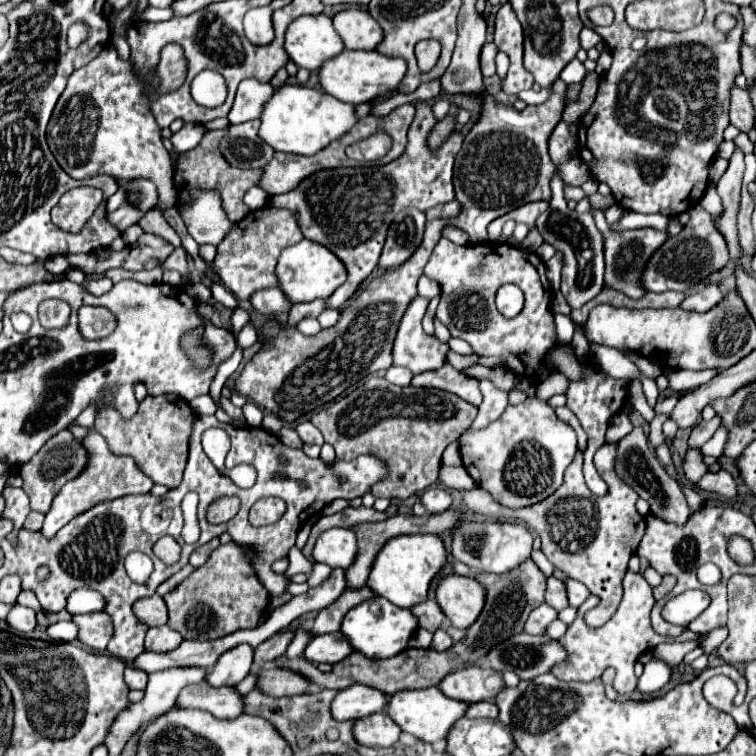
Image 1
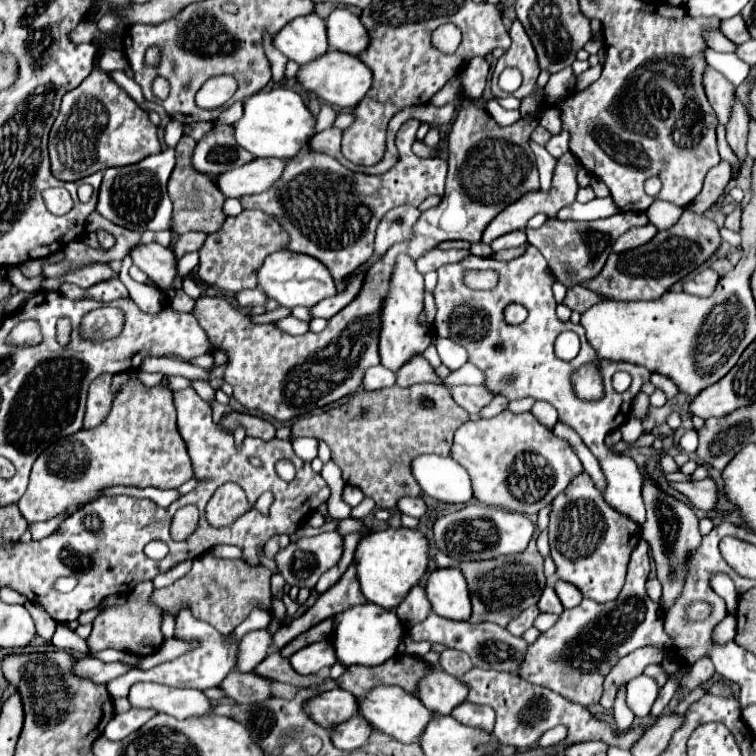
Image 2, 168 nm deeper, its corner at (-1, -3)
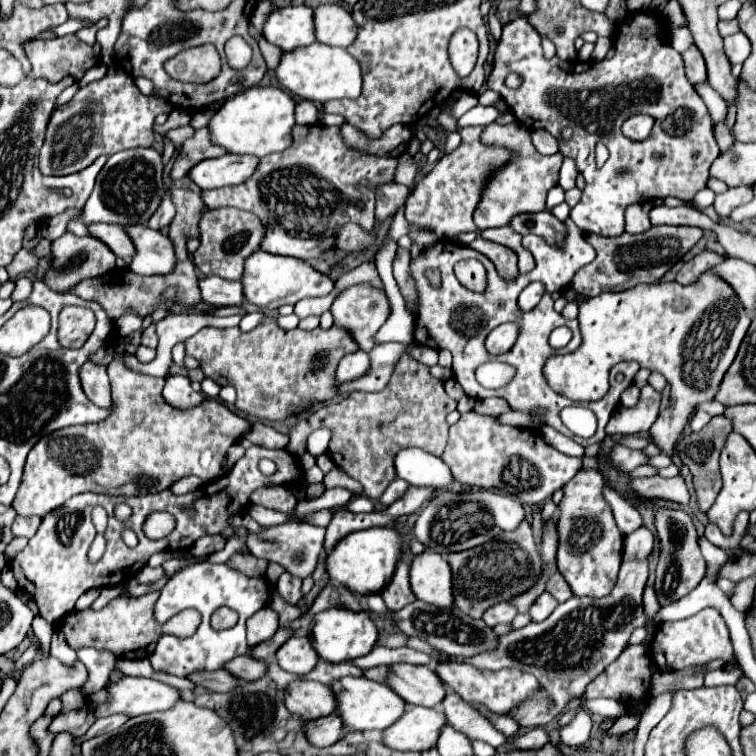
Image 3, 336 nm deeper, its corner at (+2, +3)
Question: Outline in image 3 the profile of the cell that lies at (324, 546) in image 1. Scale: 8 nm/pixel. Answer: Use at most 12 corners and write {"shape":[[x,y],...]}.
{"shape":[[284,522],[250,532],[246,548],[292,576],[314,572],[324,528]]}

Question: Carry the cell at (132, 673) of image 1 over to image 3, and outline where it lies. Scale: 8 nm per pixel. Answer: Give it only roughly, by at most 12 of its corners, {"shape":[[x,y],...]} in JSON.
{"shape":[[122,678],[106,690],[106,714],[132,718],[168,710],[176,688],[150,678]]}

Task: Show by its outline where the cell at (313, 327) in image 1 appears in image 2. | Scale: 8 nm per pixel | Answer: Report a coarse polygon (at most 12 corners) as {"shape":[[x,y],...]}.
{"shape":[[287,316],[277,326],[289,334],[309,332],[309,322]]}

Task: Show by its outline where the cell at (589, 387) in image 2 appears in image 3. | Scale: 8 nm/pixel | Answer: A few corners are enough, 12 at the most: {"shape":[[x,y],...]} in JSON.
{"shape":[[714,274],[578,304],[584,342],[542,370],[600,400],[622,360],[660,372],[650,438],[672,456],[750,326]]}

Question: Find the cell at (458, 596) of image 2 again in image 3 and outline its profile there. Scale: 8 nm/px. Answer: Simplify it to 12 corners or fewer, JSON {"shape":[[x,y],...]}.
{"shape":[[424,550],[410,564],[414,596],[452,606],[452,572]]}

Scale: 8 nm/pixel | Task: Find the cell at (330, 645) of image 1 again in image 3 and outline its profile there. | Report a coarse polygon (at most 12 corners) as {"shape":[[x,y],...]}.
{"shape":[[290,636],[276,662],[290,674],[306,676],[318,654],[308,636]]}

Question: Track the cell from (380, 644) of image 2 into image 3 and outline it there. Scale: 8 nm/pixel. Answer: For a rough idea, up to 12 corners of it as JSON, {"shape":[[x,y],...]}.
{"shape":[[330,608],[312,618],[312,648],[326,662],[376,646],[366,612]]}

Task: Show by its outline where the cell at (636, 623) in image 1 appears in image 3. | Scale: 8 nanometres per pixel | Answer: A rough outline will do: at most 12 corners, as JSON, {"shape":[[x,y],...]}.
{"shape":[[648,560],[604,598],[558,604],[498,636],[478,670],[534,674],[548,702],[506,716],[544,726],[646,624]]}

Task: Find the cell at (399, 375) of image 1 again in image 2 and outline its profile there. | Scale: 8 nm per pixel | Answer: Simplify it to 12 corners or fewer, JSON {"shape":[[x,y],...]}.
{"shape":[[373,366],[363,376],[367,390],[395,384],[395,372]]}

